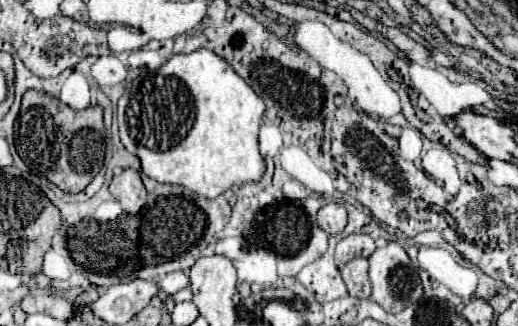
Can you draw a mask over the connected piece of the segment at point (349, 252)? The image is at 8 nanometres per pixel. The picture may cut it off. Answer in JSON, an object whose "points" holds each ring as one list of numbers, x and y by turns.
{"points":[[350,234,336,244,334,256,336,256,336,262,342,266,352,258,370,258,374,250,376,250,376,244,368,234]]}

